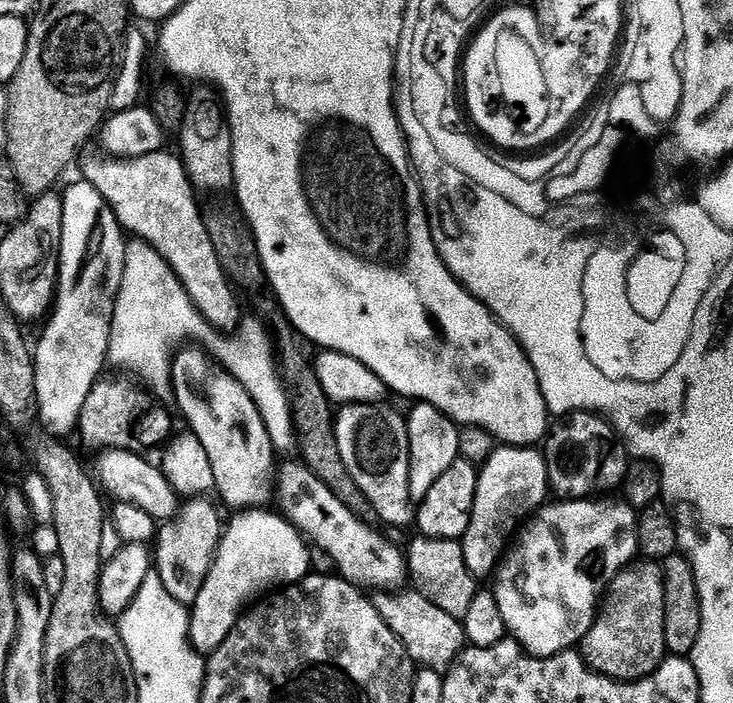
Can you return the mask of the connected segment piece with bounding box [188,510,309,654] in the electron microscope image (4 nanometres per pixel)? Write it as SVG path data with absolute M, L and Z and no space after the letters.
M241 511L233 515L236 517L229 524L227 521L223 529L209 576L190 608L188 638L192 647L201 654L211 654L218 646L222 646L245 609L259 597L256 595L260 592L260 584L271 590L281 586L296 586L308 572L309 545L304 537L283 515L274 516L268 511Z

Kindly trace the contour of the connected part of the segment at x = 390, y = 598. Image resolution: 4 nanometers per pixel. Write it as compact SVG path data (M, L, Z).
M392 590L377 591L374 596L374 603L378 614L386 621L390 626L390 630L402 642L404 655L408 657L413 665L419 666L421 669L429 668L441 674L447 673L448 669L460 659L460 653L466 647L463 623L450 618L450 614L445 614L444 611L438 610L438 606L434 606L434 602L427 600L418 591L407 590L408 592L400 592L397 596L388 591Z

